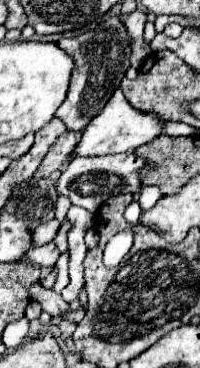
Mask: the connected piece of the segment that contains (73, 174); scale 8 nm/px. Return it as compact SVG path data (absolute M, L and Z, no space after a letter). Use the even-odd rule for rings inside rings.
M118 153L118 155L102 155L102 157L72 157L72 161L62 171L56 191L58 195L68 197L74 205L80 205L94 213L108 197L118 193L138 193L142 189L138 171L146 165L144 159L136 157L134 153Z

